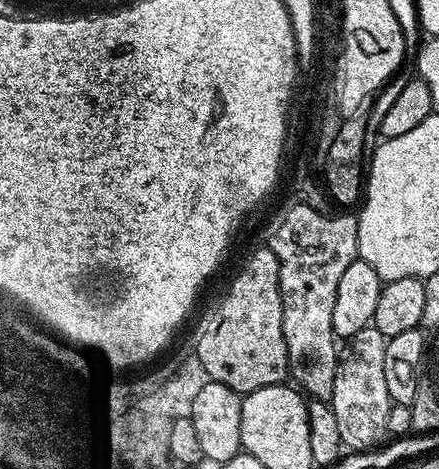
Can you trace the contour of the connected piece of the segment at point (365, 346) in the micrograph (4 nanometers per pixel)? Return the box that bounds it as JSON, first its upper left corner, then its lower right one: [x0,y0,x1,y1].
[330,326,393,452]

